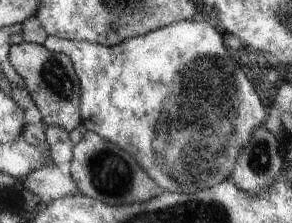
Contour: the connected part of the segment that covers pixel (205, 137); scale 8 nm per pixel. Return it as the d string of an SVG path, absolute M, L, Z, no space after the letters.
M175 22L143 36L123 40L111 48L91 42L61 40L57 36L49 36L43 46L55 54L69 56L73 62L73 70L81 84L81 130L95 132L103 140L117 144L135 156L141 170L153 178L163 192L193 194L211 188L217 182L225 182L233 172L239 152L249 144L253 130L265 124L263 102L259 102L259 96L241 72L241 66L225 56L223 36L207 22Z

